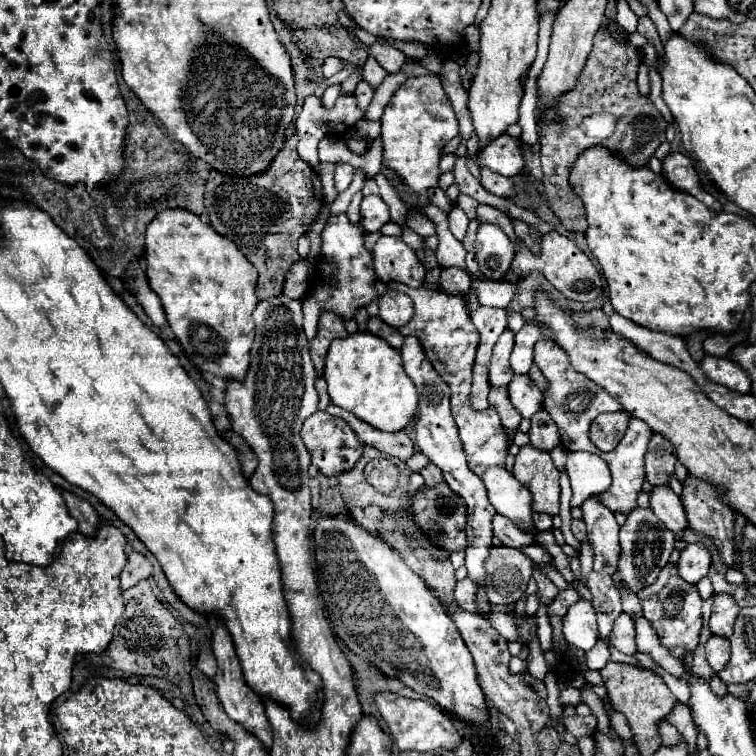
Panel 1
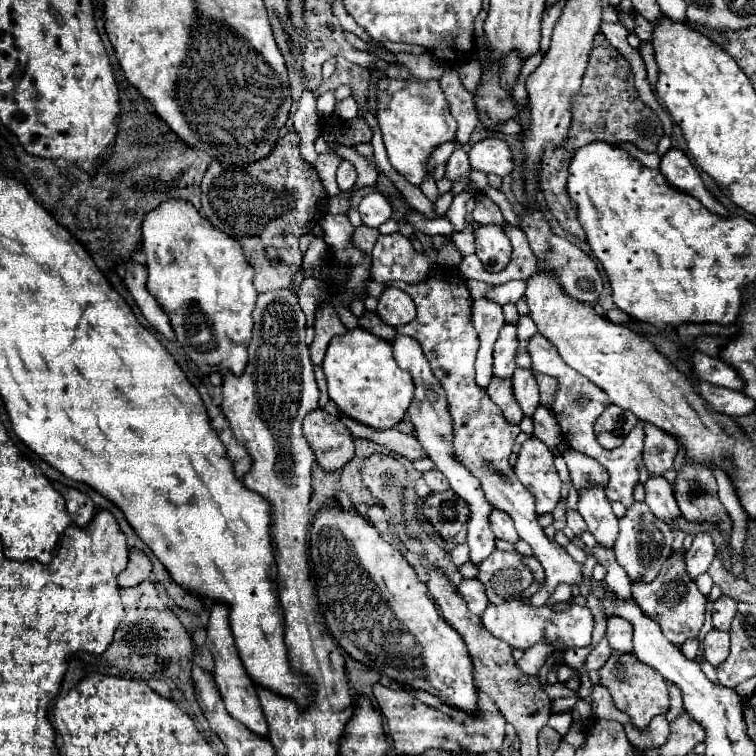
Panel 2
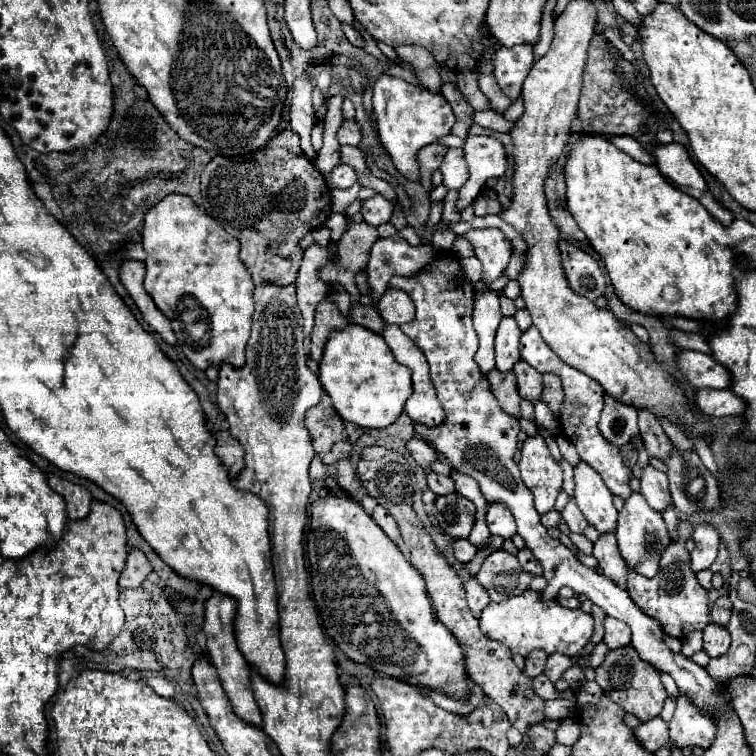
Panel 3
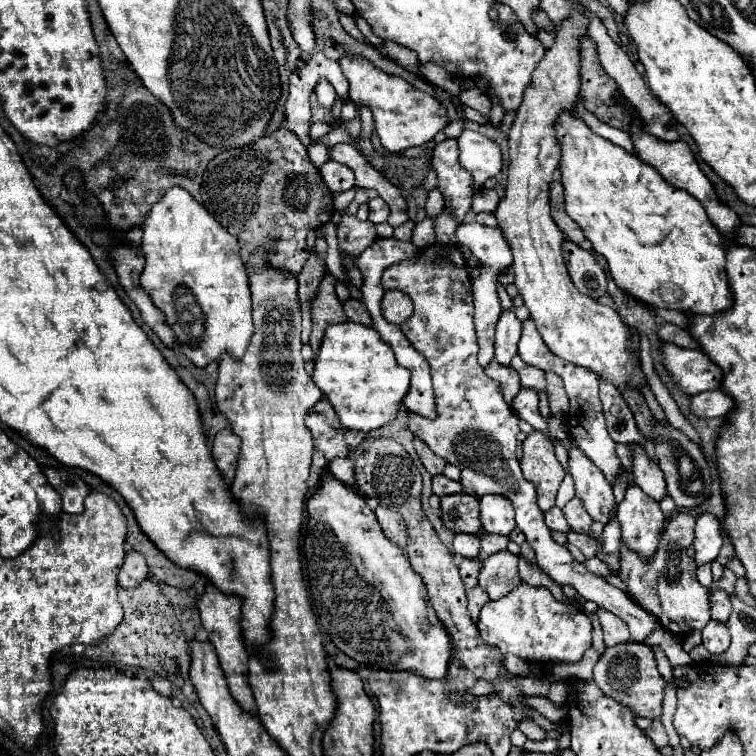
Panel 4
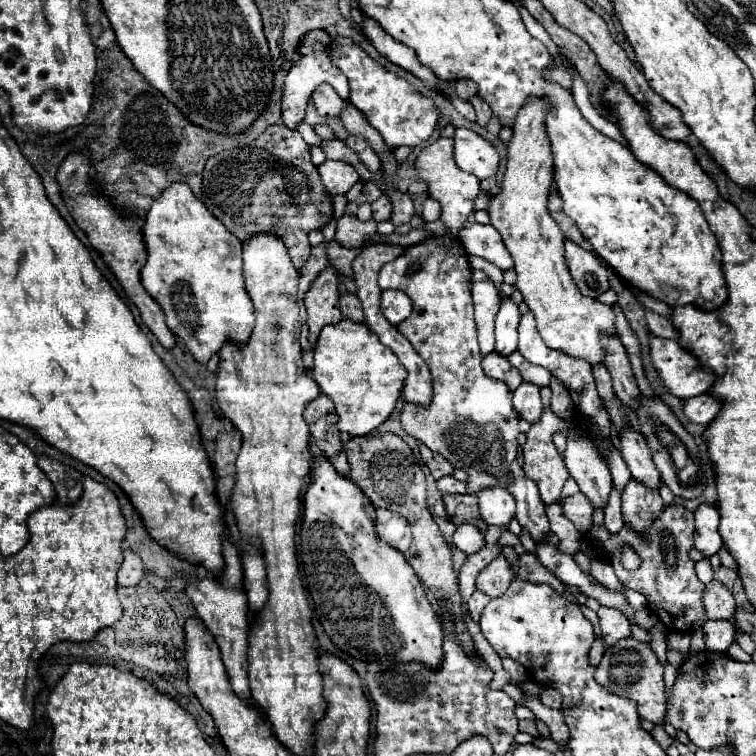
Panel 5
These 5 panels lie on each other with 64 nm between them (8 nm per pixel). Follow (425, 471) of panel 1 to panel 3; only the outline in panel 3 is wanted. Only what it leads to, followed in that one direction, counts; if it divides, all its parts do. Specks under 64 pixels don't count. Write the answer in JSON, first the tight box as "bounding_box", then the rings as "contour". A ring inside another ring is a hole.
{"bounding_box":[426,472,454,496],"contour":[[[428,472],[426,480],[428,480],[428,488],[438,496],[454,492],[454,484],[452,484],[452,480],[448,476],[442,476],[442,474],[436,474],[436,472]]]}

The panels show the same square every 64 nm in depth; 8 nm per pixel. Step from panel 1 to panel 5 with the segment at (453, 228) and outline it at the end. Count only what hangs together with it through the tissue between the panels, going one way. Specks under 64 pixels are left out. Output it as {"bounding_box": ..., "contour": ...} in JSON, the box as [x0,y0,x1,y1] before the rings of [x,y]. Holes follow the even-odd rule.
{"bounding_box":[454,128,500,180],"contour":[[[456,128],[454,158],[458,168],[478,176],[480,180],[498,172],[500,156],[496,146],[484,140],[480,134],[466,128]]]}

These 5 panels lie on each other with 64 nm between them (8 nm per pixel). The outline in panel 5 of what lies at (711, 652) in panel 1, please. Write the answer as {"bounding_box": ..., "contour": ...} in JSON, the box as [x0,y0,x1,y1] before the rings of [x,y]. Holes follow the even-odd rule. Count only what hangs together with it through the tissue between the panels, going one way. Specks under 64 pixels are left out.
{"bounding_box":[702,620,734,654],"contour":[[[708,620],[702,626],[704,632],[704,642],[710,652],[726,654],[730,644],[734,642],[734,628],[730,620]]]}

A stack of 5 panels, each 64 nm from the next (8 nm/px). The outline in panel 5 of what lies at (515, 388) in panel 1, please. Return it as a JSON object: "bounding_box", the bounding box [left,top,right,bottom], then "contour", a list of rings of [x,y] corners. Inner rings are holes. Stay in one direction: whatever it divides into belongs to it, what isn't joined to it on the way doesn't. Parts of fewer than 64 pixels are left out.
{"bounding_box":[508,352,550,386],"contour":[[[514,352],[512,356],[508,356],[510,364],[514,368],[518,368],[520,376],[524,382],[530,382],[530,384],[536,384],[536,386],[548,386],[550,384],[550,372],[546,368],[540,368],[536,364],[528,364],[528,360],[524,360],[520,356],[520,352]]]}

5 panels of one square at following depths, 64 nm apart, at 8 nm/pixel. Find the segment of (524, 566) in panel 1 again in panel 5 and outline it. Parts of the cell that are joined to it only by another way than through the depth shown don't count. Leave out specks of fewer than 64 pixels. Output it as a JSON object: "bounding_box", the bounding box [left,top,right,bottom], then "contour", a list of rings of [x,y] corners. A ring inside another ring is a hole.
{"bounding_box":[476,554,514,598],"contour":[[[498,554],[478,576],[476,588],[488,594],[490,598],[502,596],[514,580],[514,570],[504,554]]]}

